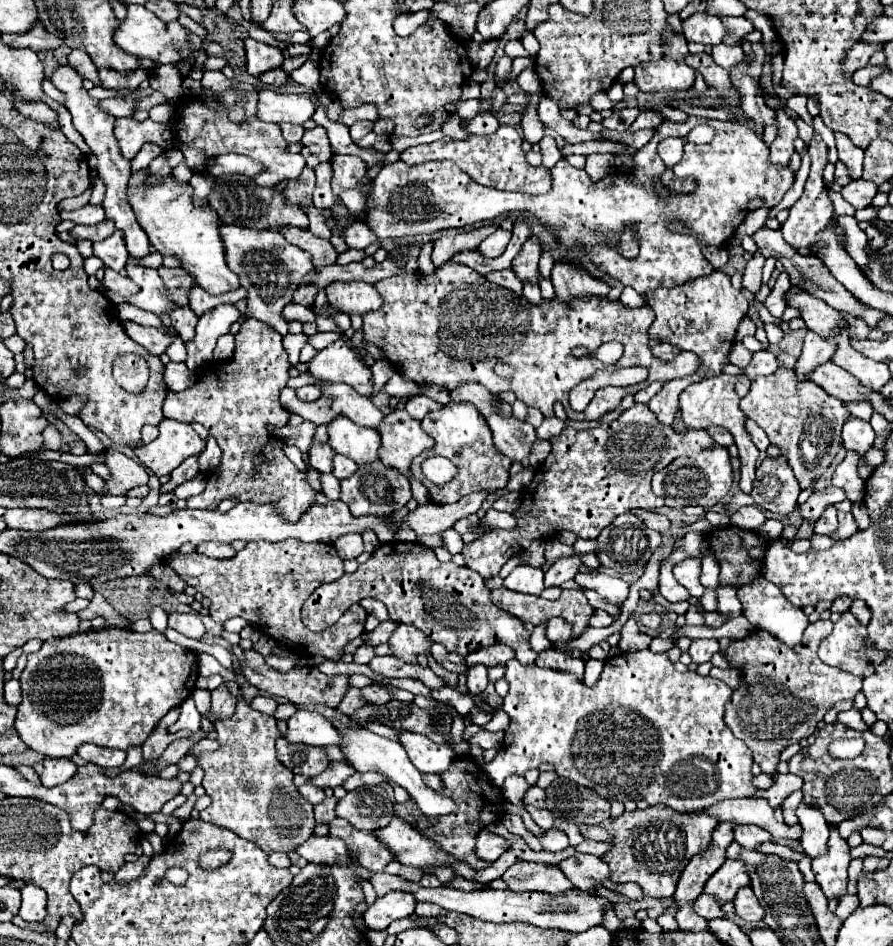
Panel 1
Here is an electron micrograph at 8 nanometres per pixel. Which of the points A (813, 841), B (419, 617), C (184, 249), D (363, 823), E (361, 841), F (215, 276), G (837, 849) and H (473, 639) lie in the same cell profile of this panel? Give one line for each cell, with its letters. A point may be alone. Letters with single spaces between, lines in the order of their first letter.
A
B H
C F
D
E
G

